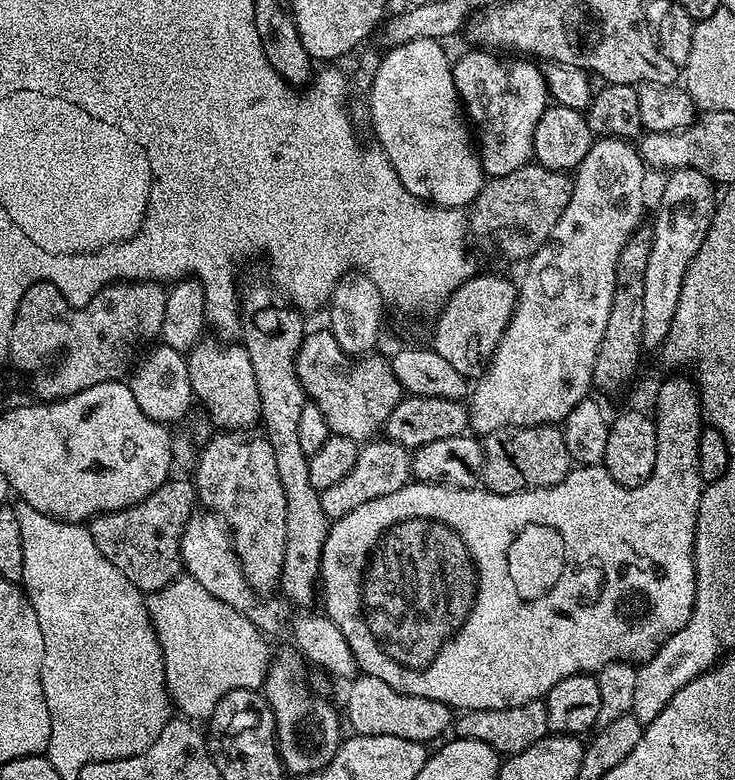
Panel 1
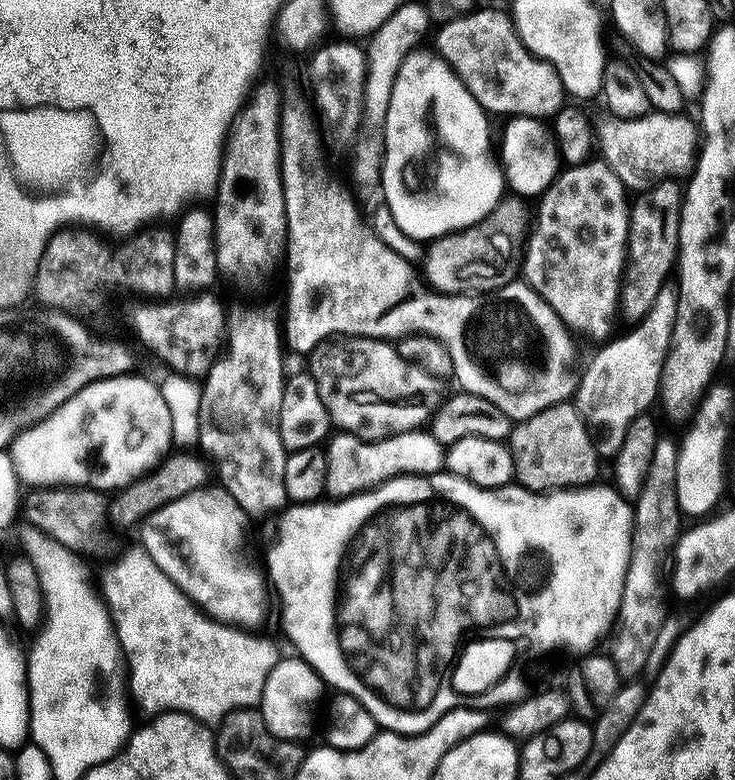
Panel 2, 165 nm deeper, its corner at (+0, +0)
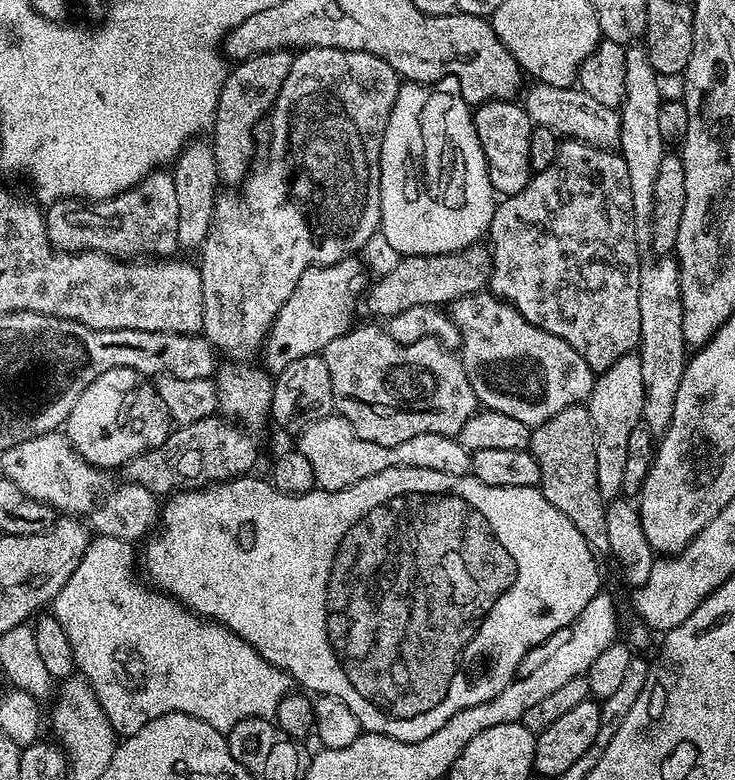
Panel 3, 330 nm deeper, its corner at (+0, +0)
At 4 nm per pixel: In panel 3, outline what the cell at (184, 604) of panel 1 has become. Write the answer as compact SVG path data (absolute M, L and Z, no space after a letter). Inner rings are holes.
M97 535L50 605L69 639L79 675L87 680L114 731L121 737L133 736L146 722L171 712L190 714L225 734L248 716L275 717L277 706L290 692L287 671L262 658L224 625L197 616L167 594L139 588L132 577L132 548L119 536Z

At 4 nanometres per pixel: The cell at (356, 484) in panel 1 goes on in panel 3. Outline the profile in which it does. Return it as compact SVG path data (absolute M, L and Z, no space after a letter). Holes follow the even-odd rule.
M339 414L327 416L322 422L314 422L305 432L299 433L298 451L310 458L310 466L314 469L316 488L325 492L341 492L343 488L354 486L374 474L382 474L382 470L391 468L429 468L438 470L442 474L451 476L469 475L472 466L472 457L468 449L460 445L456 436L443 436L442 434L418 434L418 438L410 438L398 446L378 446L378 442L366 442L358 438L354 426L346 422Z

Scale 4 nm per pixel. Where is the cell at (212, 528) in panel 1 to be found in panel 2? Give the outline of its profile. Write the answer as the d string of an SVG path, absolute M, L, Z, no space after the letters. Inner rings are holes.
M205 486L190 490L190 494L182 494L182 498L145 516L138 528L141 540L139 543L158 566L158 570L162 570L162 574L166 574L166 578L170 578L174 586L181 588L212 619L237 628L256 630L268 616L270 588L266 583L265 573L261 569L259 572L254 565L243 560L248 524L250 517L242 510L242 506L238 506L238 502L234 502L234 494L219 486Z

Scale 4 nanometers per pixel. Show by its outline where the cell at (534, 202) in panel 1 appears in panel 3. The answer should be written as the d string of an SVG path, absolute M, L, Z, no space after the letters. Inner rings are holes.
M483 243L471 244L460 252L447 252L433 256L405 256L394 266L390 274L379 277L364 296L364 304L369 310L387 318L402 314L414 306L448 306L455 300L463 301L477 292L483 292L492 283L492 253Z

